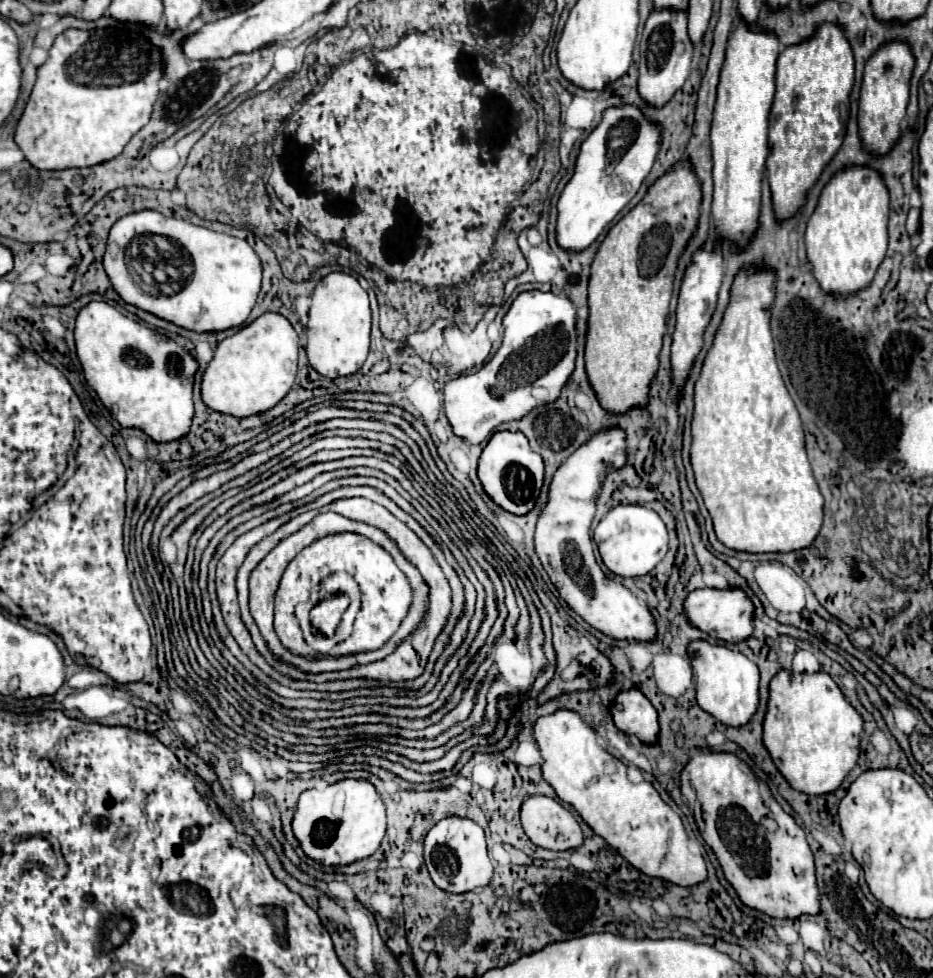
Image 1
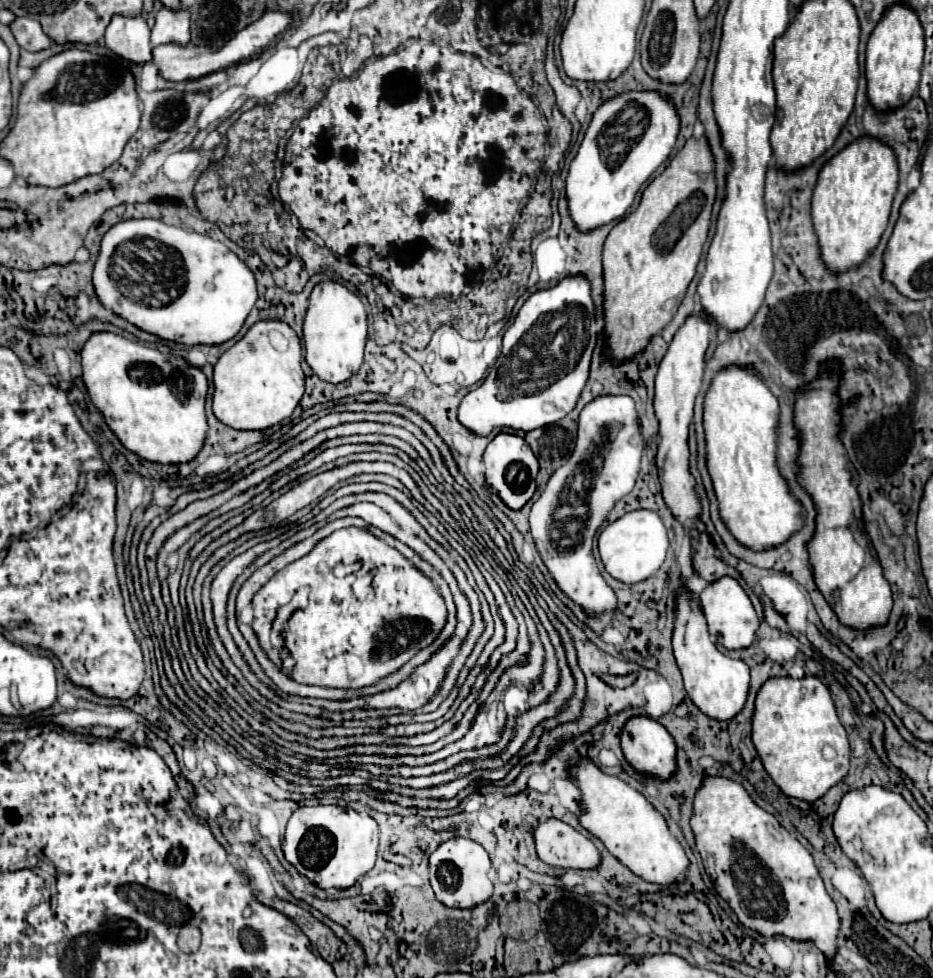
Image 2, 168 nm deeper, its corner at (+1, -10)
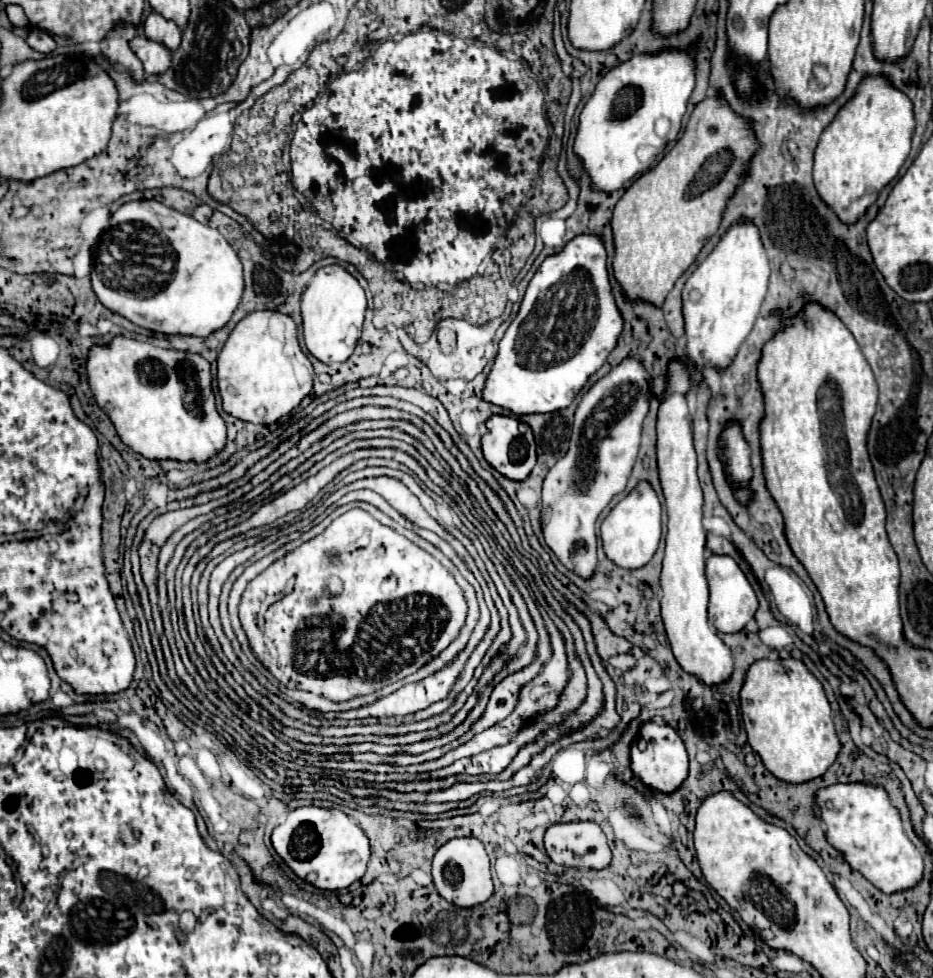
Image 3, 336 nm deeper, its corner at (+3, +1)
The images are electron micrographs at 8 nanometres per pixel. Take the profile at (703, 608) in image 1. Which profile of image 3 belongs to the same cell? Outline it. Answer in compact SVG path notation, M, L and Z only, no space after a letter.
M711 555L707 559L705 575L709 581L709 591L711 591L709 621L721 633L739 633L741 629L745 629L745 625L753 619L753 615L757 611L757 597L755 597L753 587L749 585L749 581L743 575L743 571L739 569L739 565L727 555Z

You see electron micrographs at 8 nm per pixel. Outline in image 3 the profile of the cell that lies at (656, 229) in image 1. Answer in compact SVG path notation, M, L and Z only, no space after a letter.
M717 95L703 99L693 109L687 127L675 147L653 169L643 173L615 205L611 217L615 245L613 275L627 299L651 303L655 307L661 307L665 303L665 297L673 289L675 281L693 265L705 241L717 231L725 203L737 189L743 169L757 149L759 143L749 131L747 123L737 117Z

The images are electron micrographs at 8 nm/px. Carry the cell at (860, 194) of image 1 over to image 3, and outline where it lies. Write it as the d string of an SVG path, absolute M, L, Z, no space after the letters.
M867 77L855 97L823 131L815 149L813 181L821 201L833 207L841 223L857 223L877 201L883 187L897 177L909 155L913 129L913 105L907 95L893 89L883 77Z

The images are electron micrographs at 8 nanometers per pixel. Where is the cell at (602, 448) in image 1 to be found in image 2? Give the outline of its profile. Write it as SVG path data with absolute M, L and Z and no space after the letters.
M619 394L597 396L579 414L579 434L577 434L577 444L575 444L571 458L567 460L567 464L563 464L559 470L553 472L543 494L531 508L531 516L529 516L531 534L545 566L553 574L557 586L573 602L577 602L587 614L599 614L603 610L609 610L609 612L617 610L617 598L613 590L607 586L607 582L603 580L591 546L593 546L597 528L603 524L605 516L611 512L615 502L633 490L637 474L639 474L643 448L645 448L645 440L639 430L635 400L631 396L619 396Z

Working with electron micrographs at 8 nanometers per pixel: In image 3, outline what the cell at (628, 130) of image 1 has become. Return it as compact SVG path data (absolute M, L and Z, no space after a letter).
M663 51L657 55L635 55L629 61L611 69L595 87L595 93L585 103L579 117L579 131L575 137L573 151L581 161L583 171L593 183L593 191L617 191L625 187L641 171L647 171L667 143L677 139L681 121L695 87L693 59L683 51Z

